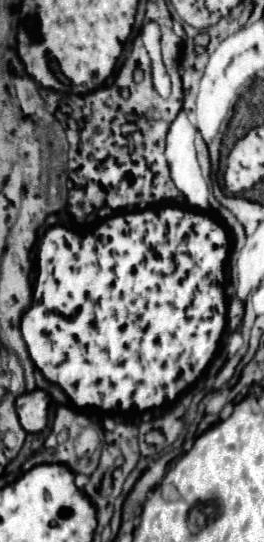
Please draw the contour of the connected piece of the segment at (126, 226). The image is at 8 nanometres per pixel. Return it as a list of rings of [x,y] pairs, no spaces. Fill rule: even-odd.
[[[174,206],[144,210],[144,212],[126,212],[106,218],[94,232],[86,236],[44,236],[38,252],[38,276],[34,282],[32,302],[22,314],[20,328],[28,354],[34,366],[44,374],[44,378],[60,386],[76,408],[96,408],[102,412],[128,412],[132,408],[144,412],[172,404],[208,366],[212,360],[218,342],[226,326],[226,296],[224,296],[224,264],[230,252],[230,238],[224,224],[216,222],[208,214],[180,210]]]

